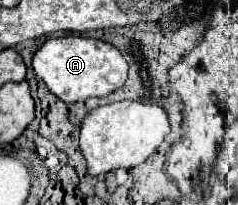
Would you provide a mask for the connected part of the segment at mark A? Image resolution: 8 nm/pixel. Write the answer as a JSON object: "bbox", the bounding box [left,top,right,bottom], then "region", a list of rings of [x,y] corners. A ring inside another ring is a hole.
{"bbox":[32,36,128,104],"region":[[[62,36],[46,40],[34,54],[32,66],[36,78],[40,78],[54,96],[68,104],[92,96],[106,96],[118,90],[126,82],[128,72],[126,60],[112,44],[84,36]]]}

